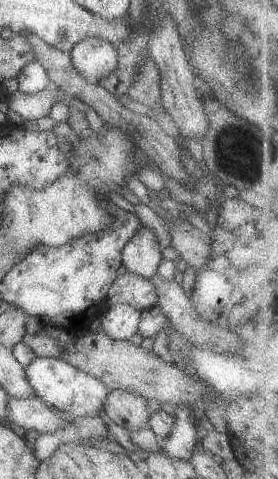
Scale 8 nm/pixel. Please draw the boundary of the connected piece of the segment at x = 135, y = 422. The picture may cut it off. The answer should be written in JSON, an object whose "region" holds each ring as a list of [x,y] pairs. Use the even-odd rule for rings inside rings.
{"region":[[[123,389],[109,391],[104,401],[104,412],[111,421],[129,432],[147,426],[151,414],[147,400],[142,395]]]}

